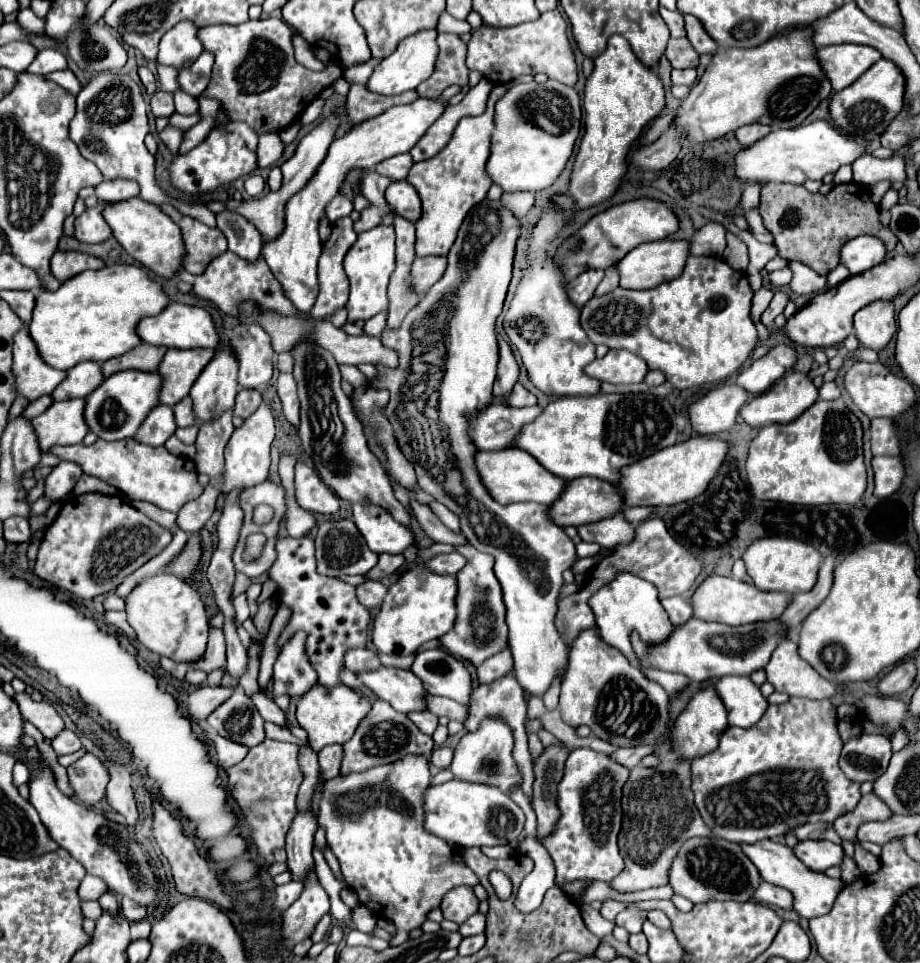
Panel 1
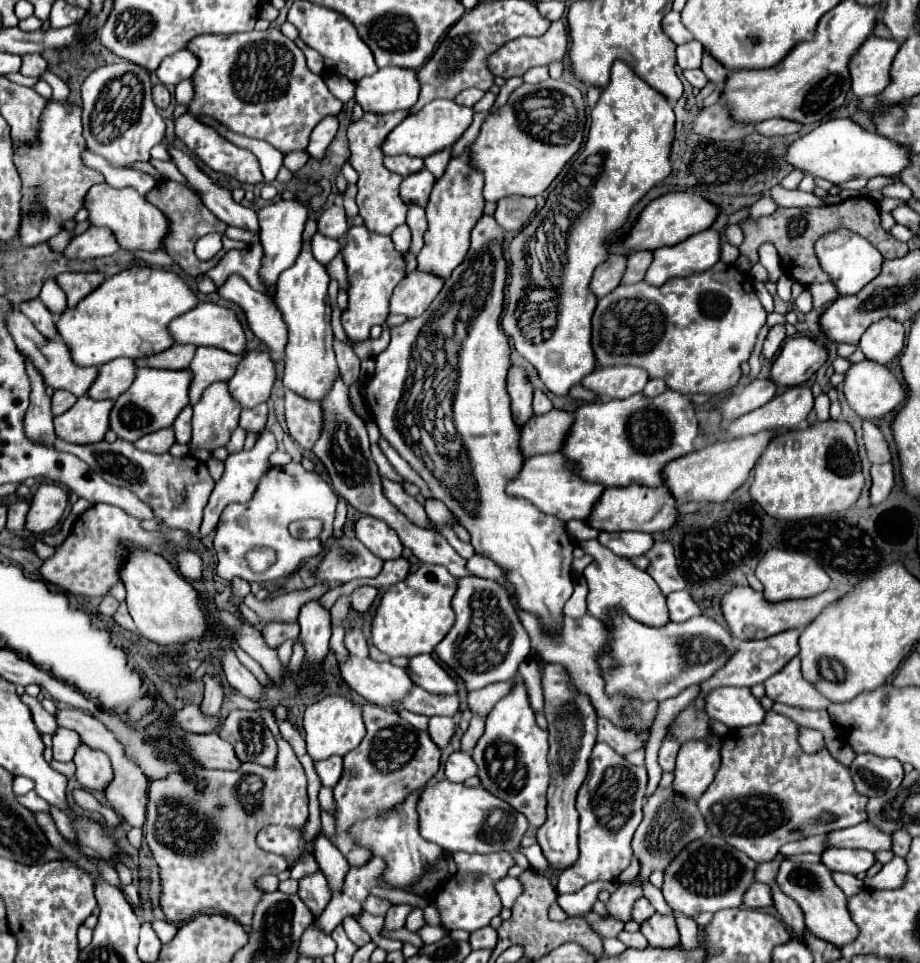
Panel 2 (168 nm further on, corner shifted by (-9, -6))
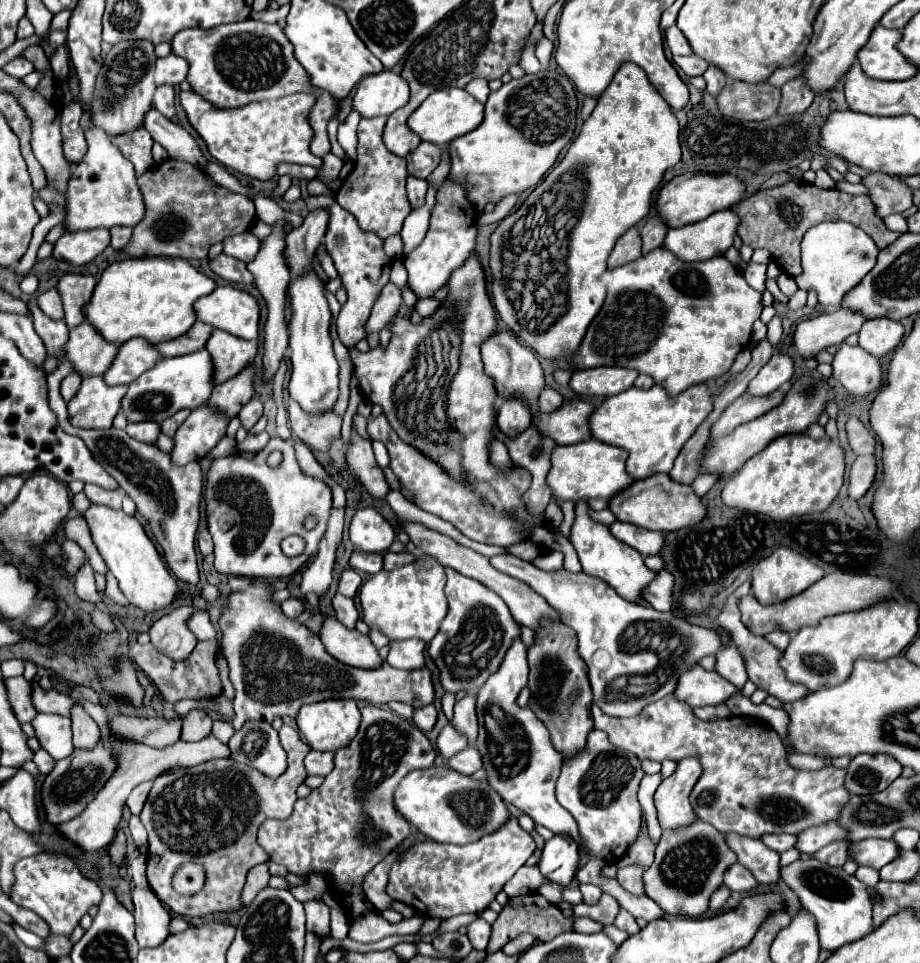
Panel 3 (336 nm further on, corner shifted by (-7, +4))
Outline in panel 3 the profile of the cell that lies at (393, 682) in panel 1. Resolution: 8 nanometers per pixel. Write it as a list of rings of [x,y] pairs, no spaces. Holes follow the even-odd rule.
[[[328,616],[320,628],[320,640],[324,648],[340,662],[356,668],[378,668],[382,658],[370,642],[368,636],[360,634],[356,628],[344,628],[336,616]]]

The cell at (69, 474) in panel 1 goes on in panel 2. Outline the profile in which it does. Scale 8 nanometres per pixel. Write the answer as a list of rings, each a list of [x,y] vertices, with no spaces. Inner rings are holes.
[[[42,484],[30,504],[26,528],[34,534],[42,534],[58,526],[68,506],[68,492],[58,484]]]

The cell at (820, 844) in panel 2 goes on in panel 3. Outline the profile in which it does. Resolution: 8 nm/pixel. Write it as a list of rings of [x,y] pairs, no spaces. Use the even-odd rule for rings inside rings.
[[[768,834],[768,836],[762,836],[760,840],[778,854],[782,854],[784,850],[790,850],[796,844],[796,836],[792,834]]]

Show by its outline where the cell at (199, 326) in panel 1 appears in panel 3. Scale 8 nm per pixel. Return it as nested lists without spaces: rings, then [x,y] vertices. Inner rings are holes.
[[[220,286],[194,306],[198,320],[244,340],[258,338],[260,304],[250,292],[234,286]]]

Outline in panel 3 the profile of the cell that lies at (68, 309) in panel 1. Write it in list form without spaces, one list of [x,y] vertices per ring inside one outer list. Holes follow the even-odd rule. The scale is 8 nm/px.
[[[128,258],[128,260],[110,264],[102,272],[90,304],[84,306],[84,312],[86,312],[86,318],[96,326],[96,330],[110,342],[124,344],[130,338],[142,336],[152,344],[160,344],[160,342],[178,338],[192,328],[192,324],[196,322],[194,302],[202,296],[212,294],[214,288],[216,288],[216,282],[206,274],[202,274],[200,270],[196,270],[184,258]]]

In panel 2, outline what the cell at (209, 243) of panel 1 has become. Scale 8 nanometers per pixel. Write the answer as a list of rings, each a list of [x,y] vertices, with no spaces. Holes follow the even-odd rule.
[[[172,180],[158,182],[156,188],[146,194],[146,198],[148,198],[150,204],[154,204],[158,210],[162,210],[162,212],[168,216],[168,220],[170,220],[170,234],[166,236],[164,248],[166,248],[166,252],[174,258],[174,262],[178,262],[178,266],[180,266],[186,274],[190,274],[190,276],[206,274],[212,266],[218,264],[218,260],[220,260],[228,250],[246,246],[246,242],[236,242],[236,240],[228,240],[226,236],[222,236],[224,248],[220,250],[220,254],[218,254],[216,258],[208,260],[208,262],[202,262],[202,260],[198,260],[198,258],[194,256],[194,244],[196,244],[196,240],[198,240],[200,236],[208,234],[208,232],[220,232],[220,234],[224,234],[226,224],[220,222],[220,220],[202,204],[202,200],[200,200],[194,192],[190,192],[186,186],[182,186],[182,184],[178,184],[178,182],[172,182]]]

